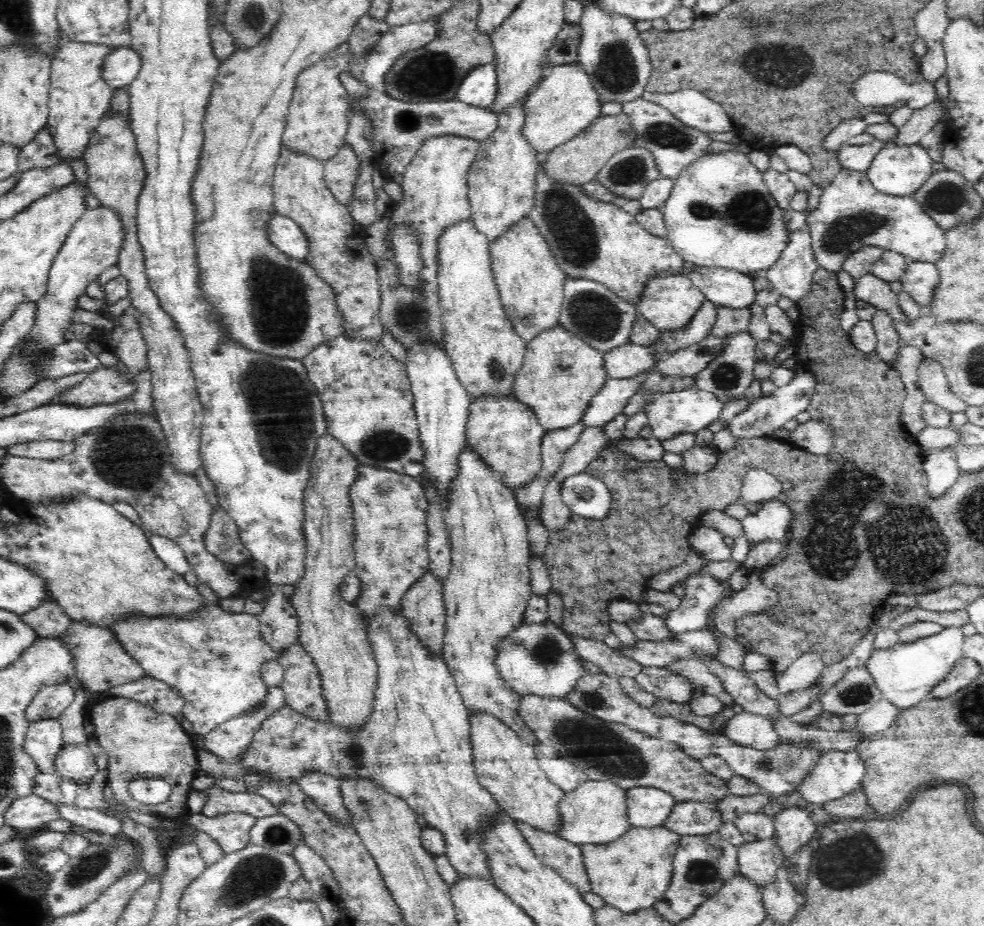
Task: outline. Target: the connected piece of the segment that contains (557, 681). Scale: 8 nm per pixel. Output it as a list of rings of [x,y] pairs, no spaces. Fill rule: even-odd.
[[[551,622],[524,623],[516,628],[508,638],[500,642],[500,651],[496,665],[502,679],[521,695],[540,695],[550,698],[566,699],[576,692],[578,682],[586,676],[588,670],[584,660],[576,651],[576,644],[566,632],[564,626]]]

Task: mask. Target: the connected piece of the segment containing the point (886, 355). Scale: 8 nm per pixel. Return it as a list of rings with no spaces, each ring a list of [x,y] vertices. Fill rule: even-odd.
[[[880,309],[875,312],[871,322],[876,335],[876,353],[884,362],[893,366],[898,362],[898,354],[903,342],[898,328],[895,328],[895,322],[889,314]]]

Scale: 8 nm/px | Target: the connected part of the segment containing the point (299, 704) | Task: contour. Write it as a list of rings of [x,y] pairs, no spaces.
[[[296,641],[275,658],[285,670],[281,684],[286,705],[316,719],[327,719],[321,678],[314,659]]]

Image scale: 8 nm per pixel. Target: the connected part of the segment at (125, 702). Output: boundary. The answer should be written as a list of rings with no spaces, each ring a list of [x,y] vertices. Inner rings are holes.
[[[108,695],[91,703],[88,714],[94,723],[93,737],[108,756],[107,786],[114,793],[118,803],[130,810],[150,813],[165,819],[176,819],[184,814],[188,815],[187,800],[189,792],[192,790],[192,781],[200,773],[197,760],[198,751],[194,740],[180,725],[180,721],[176,719],[175,715],[156,712],[153,708],[132,699]],[[139,779],[164,780],[171,787],[168,800],[160,804],[143,804],[135,800],[134,795],[130,793],[130,784]]]

